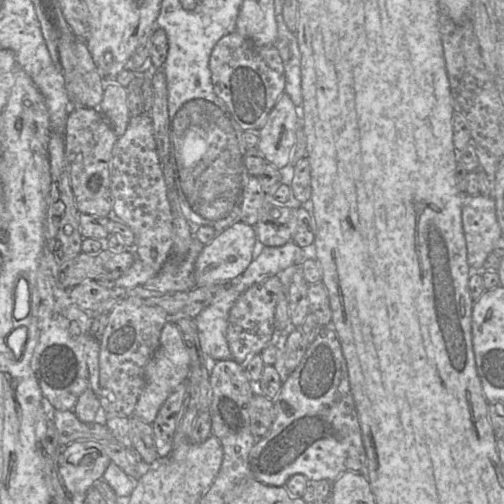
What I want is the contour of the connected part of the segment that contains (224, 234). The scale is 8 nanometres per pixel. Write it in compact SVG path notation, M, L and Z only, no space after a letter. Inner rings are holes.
M241 221L219 232L210 243L203 246L196 259L194 267L196 287L226 284L243 273L253 260L257 241L254 227Z

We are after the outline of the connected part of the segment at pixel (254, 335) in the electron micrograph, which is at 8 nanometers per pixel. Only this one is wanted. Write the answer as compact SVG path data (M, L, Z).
M280 276L267 277L243 292L230 309L226 338L232 359L241 366L250 357L260 355L266 346L274 342L278 332L274 325L275 309L285 293L286 289Z

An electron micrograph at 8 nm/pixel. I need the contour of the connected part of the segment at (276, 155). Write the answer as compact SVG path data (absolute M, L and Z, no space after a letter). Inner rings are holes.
M285 92L280 96L268 115L265 125L259 130L258 149L267 163L282 169L290 163L291 151L294 148L296 131L301 126L300 110Z

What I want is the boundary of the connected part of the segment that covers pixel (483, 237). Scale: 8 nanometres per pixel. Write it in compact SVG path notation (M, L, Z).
M464 194L462 225L471 273L481 272L487 256L502 237L494 198L481 194L477 196Z

